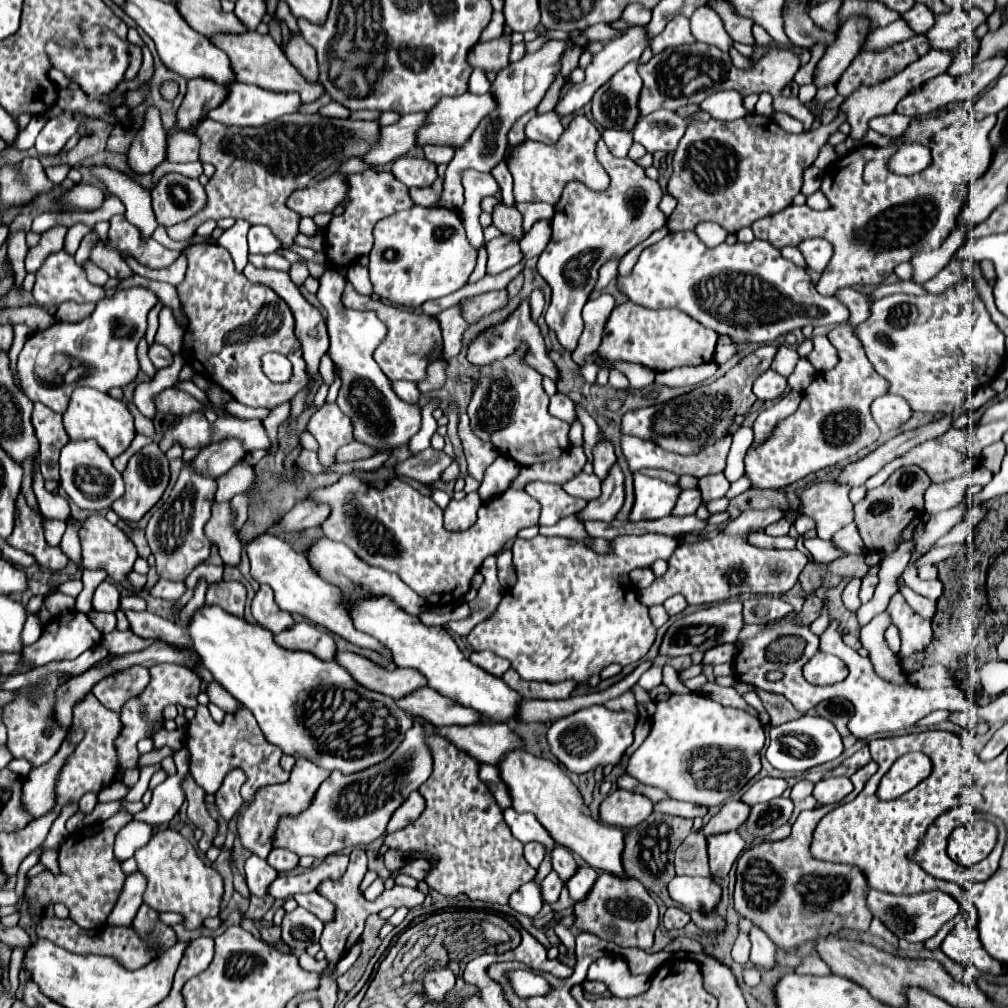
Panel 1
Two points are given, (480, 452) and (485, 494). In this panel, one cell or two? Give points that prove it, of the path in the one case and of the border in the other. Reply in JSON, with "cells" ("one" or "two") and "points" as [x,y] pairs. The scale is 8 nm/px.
{"cells":"two","points":[[480,483],[482,483],[486,468],[496,460],[499,453]]}

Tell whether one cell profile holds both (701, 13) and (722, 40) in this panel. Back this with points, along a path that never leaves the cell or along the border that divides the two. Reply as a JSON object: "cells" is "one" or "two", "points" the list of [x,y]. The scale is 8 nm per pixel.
{"cells":"one","points":[[708,27]]}

